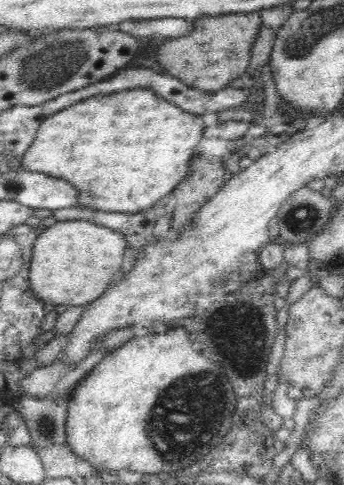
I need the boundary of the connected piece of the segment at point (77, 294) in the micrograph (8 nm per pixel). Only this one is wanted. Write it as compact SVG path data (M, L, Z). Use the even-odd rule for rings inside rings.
M80 220L59 221L42 230L35 239L29 282L45 304L86 307L104 295L120 273L127 242L124 232Z

